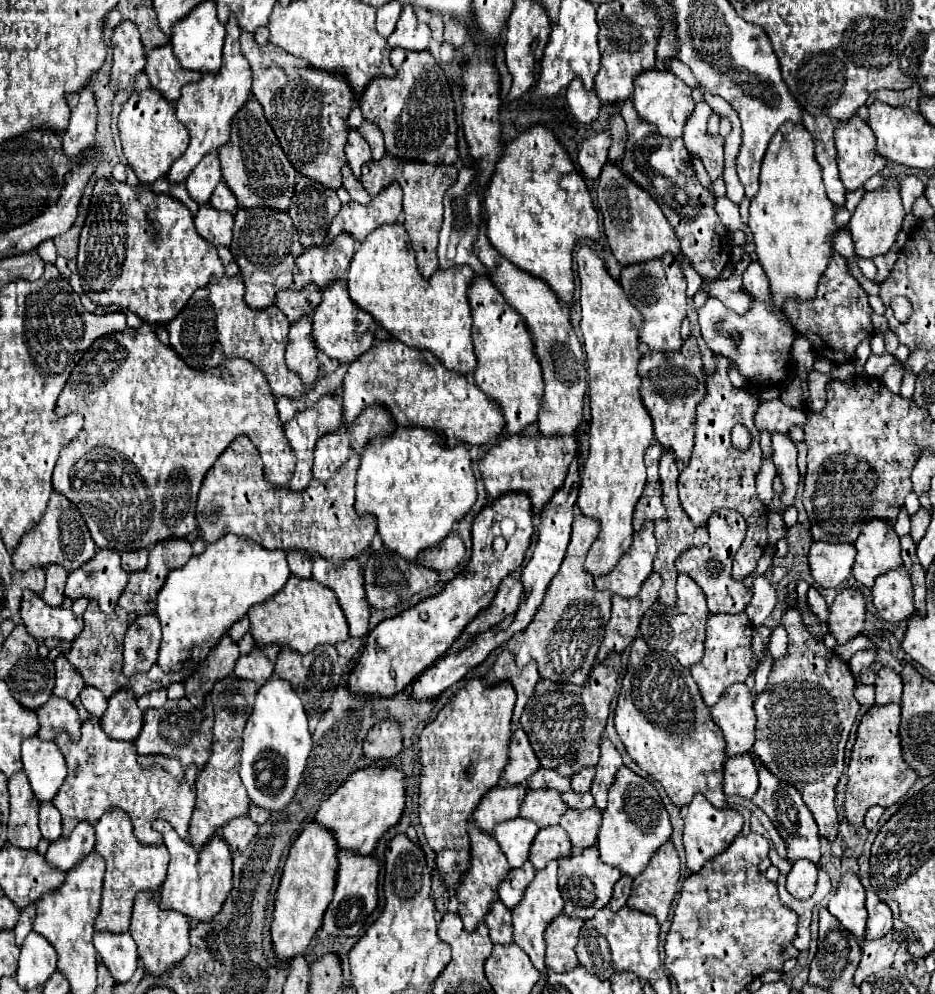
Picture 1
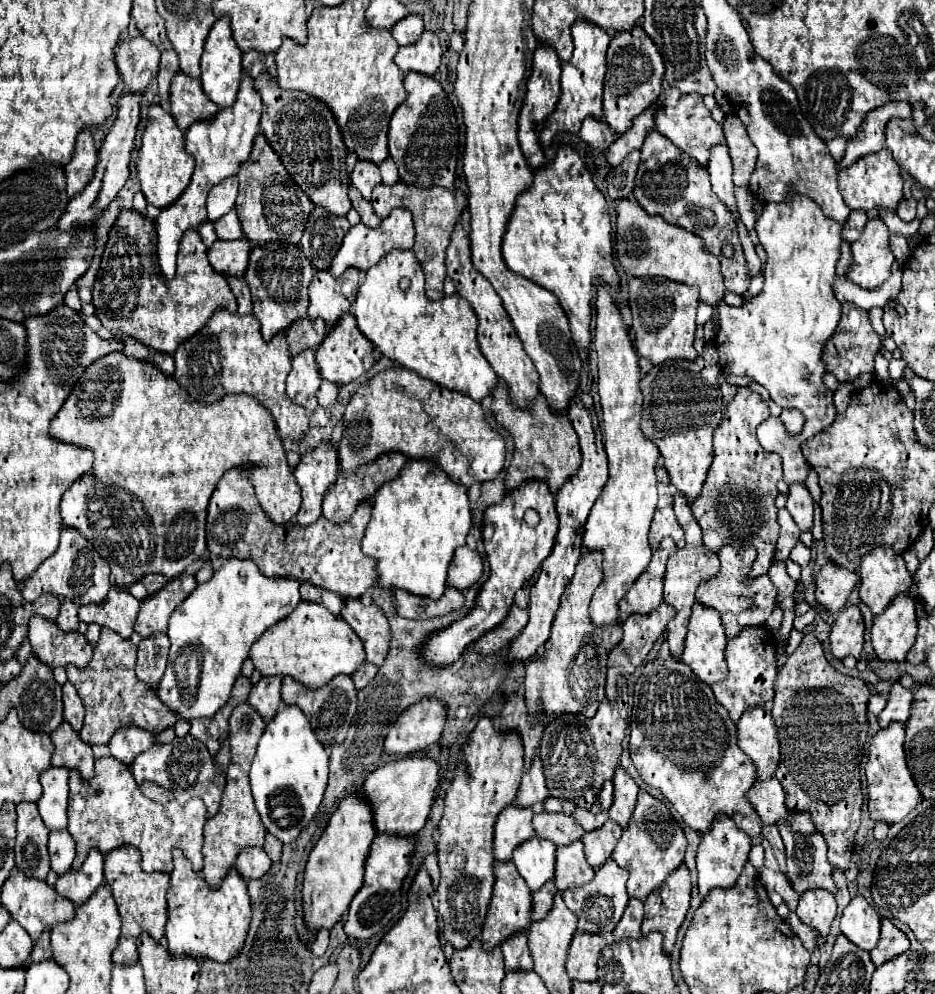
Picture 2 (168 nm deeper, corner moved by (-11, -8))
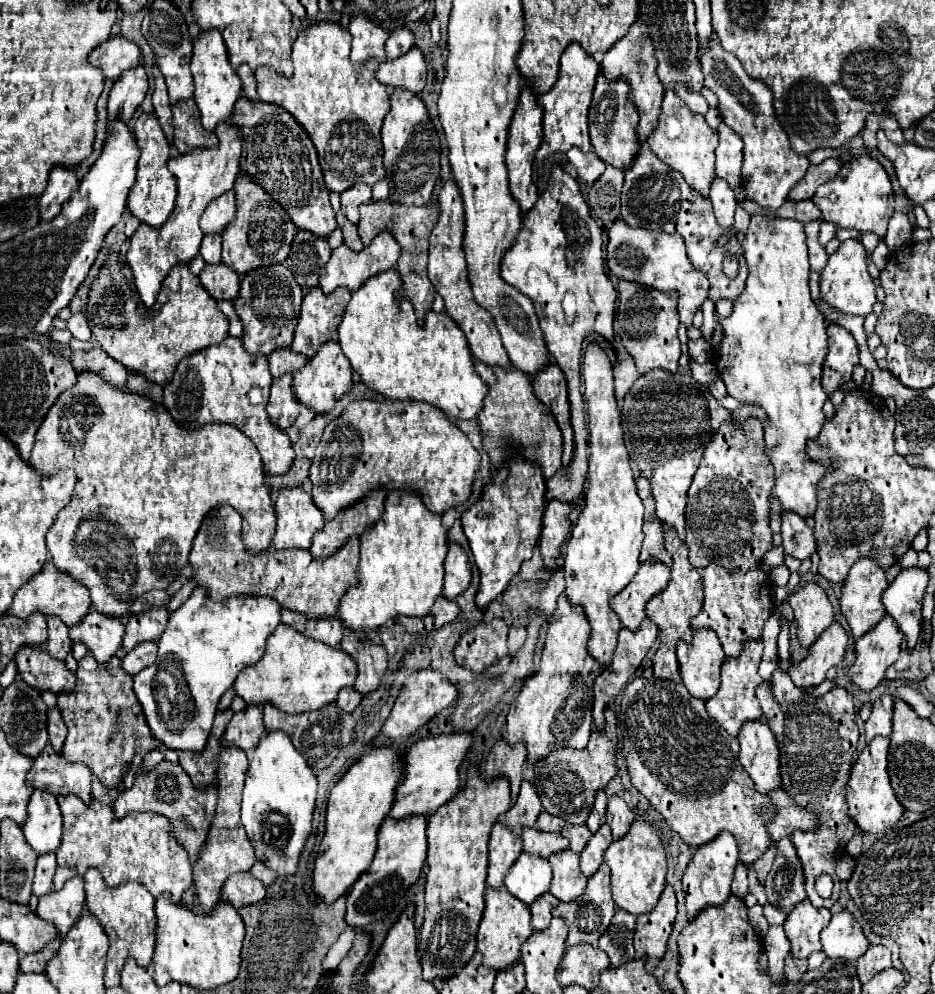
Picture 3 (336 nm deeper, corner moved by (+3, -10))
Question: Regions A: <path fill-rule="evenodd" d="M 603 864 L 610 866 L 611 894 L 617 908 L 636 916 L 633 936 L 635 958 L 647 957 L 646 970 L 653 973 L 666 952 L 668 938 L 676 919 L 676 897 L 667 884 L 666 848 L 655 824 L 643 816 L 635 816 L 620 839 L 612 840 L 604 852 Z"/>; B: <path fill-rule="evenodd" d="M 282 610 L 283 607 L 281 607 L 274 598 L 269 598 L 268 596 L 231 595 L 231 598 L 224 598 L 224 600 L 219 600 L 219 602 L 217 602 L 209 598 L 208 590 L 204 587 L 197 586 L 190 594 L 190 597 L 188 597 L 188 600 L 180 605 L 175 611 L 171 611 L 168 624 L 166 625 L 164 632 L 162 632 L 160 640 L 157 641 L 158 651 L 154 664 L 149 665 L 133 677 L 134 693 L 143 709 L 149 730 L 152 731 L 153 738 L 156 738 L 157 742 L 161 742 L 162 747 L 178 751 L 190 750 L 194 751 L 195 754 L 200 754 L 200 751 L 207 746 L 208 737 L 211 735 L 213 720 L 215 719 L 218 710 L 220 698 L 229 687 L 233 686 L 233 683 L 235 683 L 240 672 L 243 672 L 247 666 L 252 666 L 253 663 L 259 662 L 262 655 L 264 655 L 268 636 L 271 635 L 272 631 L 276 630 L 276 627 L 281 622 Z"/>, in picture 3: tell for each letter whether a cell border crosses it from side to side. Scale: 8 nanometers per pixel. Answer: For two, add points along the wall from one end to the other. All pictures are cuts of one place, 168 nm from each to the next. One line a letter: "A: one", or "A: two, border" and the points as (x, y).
A: two, border (667, 884), (661, 890), (653, 909), (636, 916)
B: one

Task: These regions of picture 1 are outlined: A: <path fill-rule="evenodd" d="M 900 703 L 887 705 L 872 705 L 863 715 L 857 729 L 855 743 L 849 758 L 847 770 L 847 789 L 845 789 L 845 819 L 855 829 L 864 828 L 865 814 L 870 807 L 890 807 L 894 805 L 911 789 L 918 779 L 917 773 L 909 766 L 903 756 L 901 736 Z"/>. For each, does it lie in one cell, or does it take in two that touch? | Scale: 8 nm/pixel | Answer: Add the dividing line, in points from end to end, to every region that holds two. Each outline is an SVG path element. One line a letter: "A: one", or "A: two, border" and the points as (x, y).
A: one

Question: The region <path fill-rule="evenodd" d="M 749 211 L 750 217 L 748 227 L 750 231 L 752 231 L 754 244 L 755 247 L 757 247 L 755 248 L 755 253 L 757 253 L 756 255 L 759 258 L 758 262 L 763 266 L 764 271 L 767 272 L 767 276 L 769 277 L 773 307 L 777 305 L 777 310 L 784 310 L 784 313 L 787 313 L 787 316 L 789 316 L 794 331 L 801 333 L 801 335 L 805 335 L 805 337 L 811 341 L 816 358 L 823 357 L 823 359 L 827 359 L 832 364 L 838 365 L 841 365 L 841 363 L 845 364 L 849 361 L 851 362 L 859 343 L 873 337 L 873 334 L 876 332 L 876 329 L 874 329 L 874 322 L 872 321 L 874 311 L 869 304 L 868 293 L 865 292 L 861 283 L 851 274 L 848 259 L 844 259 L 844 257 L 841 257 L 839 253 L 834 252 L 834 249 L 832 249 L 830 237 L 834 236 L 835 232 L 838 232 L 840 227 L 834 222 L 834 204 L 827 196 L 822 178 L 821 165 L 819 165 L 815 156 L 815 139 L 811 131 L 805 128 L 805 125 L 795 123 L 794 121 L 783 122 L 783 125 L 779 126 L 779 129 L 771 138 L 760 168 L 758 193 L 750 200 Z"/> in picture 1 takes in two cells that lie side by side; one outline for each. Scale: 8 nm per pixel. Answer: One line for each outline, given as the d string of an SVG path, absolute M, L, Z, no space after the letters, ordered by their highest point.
M794 121L783 122L771 138L760 168L758 193L750 200L749 211L748 227L757 247L755 253L759 258L758 262L769 277L773 307L777 305L776 309L781 309L787 298L808 300L815 297L821 274L834 252L830 237L834 236L840 227L834 222L834 204L827 196L821 165L815 156L815 139L805 125Z
M832 252L828 258L827 268L821 274L815 297L808 300L787 298L781 309L789 316L794 331L811 341L816 358L823 357L832 364L851 362L859 343L873 337L876 332L872 321L874 311L869 304L868 293L851 274L848 259L836 252Z

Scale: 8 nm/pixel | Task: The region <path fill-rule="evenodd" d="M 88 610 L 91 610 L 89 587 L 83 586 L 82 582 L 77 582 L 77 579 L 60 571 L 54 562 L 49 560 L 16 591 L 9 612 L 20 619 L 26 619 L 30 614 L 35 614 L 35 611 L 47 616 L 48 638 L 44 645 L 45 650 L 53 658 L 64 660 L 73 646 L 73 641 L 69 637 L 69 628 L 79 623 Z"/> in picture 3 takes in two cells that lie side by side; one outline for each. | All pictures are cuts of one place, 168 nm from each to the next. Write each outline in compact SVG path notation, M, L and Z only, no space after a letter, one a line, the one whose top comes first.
M49 560L44 563L38 573L32 575L16 591L9 612L20 619L26 619L30 614L35 614L35 611L39 611L45 616L55 615L65 623L65 626L70 628L75 626L75 623L79 623L88 610L91 610L89 587L83 586L82 582L77 582L77 579L60 571L54 562Z
M50 615L47 616L47 632L45 650L53 658L64 660L71 646L73 646L73 641L69 637L69 628L61 622L60 618Z

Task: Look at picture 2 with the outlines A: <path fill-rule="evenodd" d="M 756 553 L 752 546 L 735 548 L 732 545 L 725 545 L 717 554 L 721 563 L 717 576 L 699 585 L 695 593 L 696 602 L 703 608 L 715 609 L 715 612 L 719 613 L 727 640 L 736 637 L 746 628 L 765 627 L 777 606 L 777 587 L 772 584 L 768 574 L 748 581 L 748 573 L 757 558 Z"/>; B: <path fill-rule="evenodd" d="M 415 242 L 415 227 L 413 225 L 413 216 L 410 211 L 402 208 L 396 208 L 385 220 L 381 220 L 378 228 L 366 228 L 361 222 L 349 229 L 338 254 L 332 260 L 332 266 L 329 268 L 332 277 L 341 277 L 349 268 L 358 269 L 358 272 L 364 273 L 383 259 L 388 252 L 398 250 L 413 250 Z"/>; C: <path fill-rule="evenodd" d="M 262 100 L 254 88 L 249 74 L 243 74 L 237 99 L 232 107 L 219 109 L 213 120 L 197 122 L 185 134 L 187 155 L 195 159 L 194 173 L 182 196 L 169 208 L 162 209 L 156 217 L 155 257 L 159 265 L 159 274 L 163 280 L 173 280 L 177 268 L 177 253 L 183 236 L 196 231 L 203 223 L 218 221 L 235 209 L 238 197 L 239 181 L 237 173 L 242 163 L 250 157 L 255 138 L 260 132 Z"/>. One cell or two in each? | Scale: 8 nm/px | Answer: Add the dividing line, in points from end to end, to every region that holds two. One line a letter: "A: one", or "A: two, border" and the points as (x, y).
A: one
B: one
C: two, border (236, 176), (224, 179), (209, 192), (205, 202), (206, 214), (209, 219)

